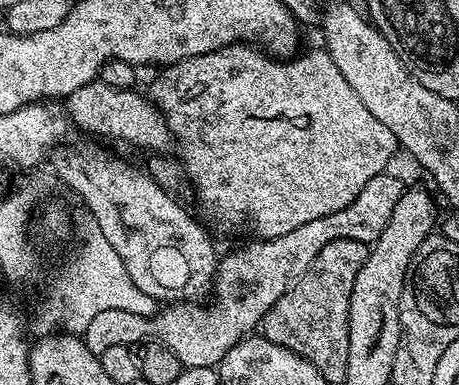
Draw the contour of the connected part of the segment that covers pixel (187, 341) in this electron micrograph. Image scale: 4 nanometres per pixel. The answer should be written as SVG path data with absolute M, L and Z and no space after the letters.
M393 173L373 175L349 207L341 207L341 211L333 211L333 215L325 215L325 219L313 219L313 223L289 231L289 235L252 240L248 249L239 249L224 261L222 258L213 282L215 305L208 309L195 305L199 303L171 303L160 308L150 319L130 311L100 312L81 335L83 341L91 353L98 355L109 347L142 343L156 337L160 344L177 355L184 369L218 367L227 352L248 336L254 325L256 328L262 322L265 311L269 311L269 307L273 307L273 303L277 303L277 299L281 299L288 287L307 270L309 263L317 259L325 243L333 243L335 239L373 243L378 239L381 231L385 231L385 223L389 223L389 215L393 215L393 207L397 207L399 197L405 192L405 186Z

